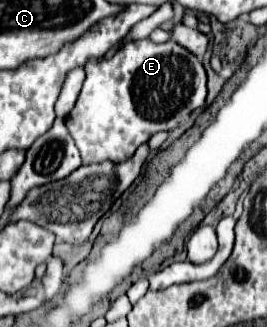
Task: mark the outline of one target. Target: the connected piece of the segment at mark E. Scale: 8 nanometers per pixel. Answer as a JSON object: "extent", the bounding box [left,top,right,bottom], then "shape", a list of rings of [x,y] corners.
{"extent":[65,38,207,164],"shape":[[[149,38],[129,42],[107,60],[89,60],[85,72],[87,78],[83,82],[75,108],[65,118],[65,126],[81,152],[83,164],[105,160],[123,162],[131,158],[131,154],[135,154],[135,150],[145,144],[155,132],[173,130],[195,108],[203,106],[207,98],[207,74],[201,60],[171,40],[163,44],[155,44]]]}

